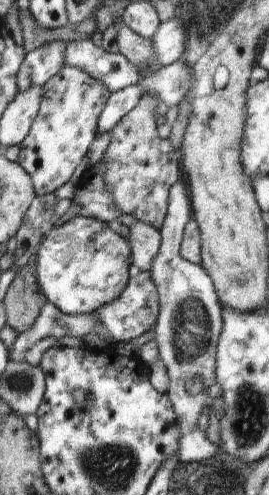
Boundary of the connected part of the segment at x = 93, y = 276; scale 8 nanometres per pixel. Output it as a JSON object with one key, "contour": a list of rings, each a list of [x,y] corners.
{"contour":[[[88,215],[77,216],[71,221],[53,227],[42,240],[36,254],[37,280],[48,302],[58,307],[63,314],[92,314],[99,307],[113,302],[125,290],[129,282],[132,261],[131,245],[122,236],[112,231],[106,223]]]}

